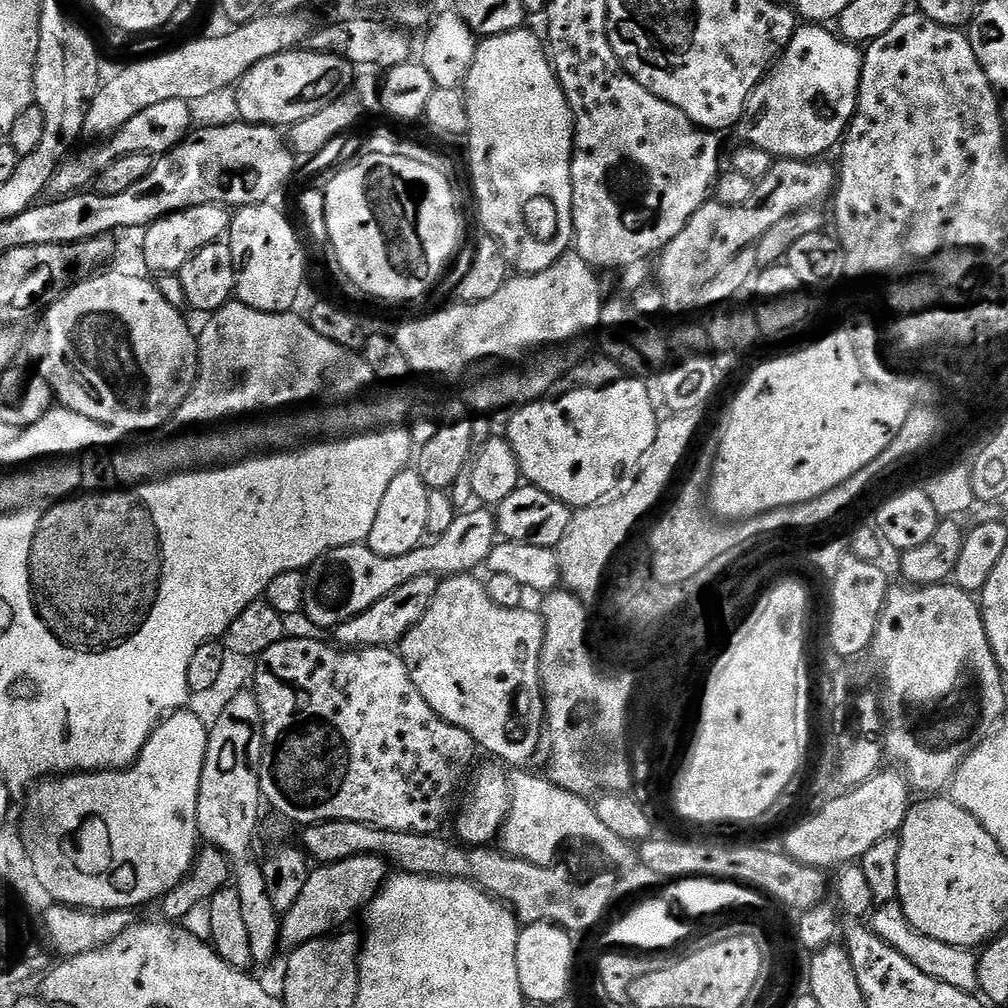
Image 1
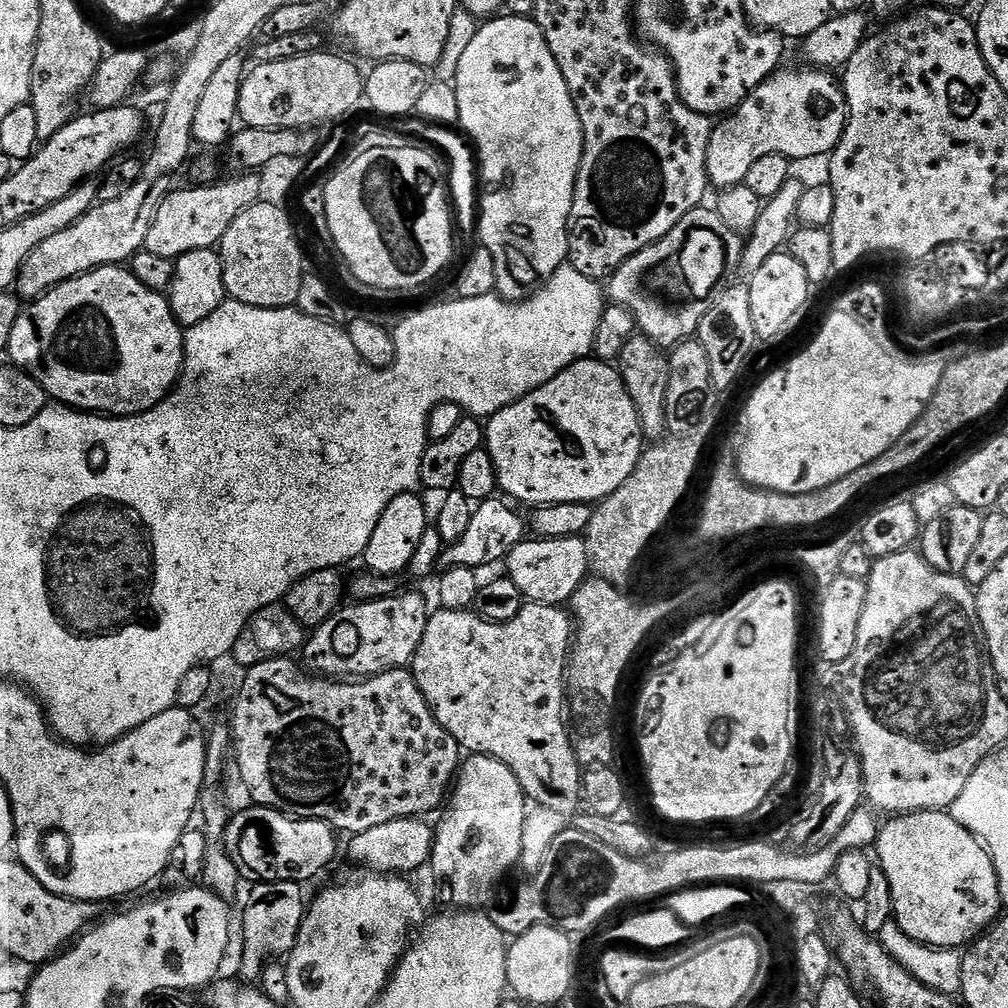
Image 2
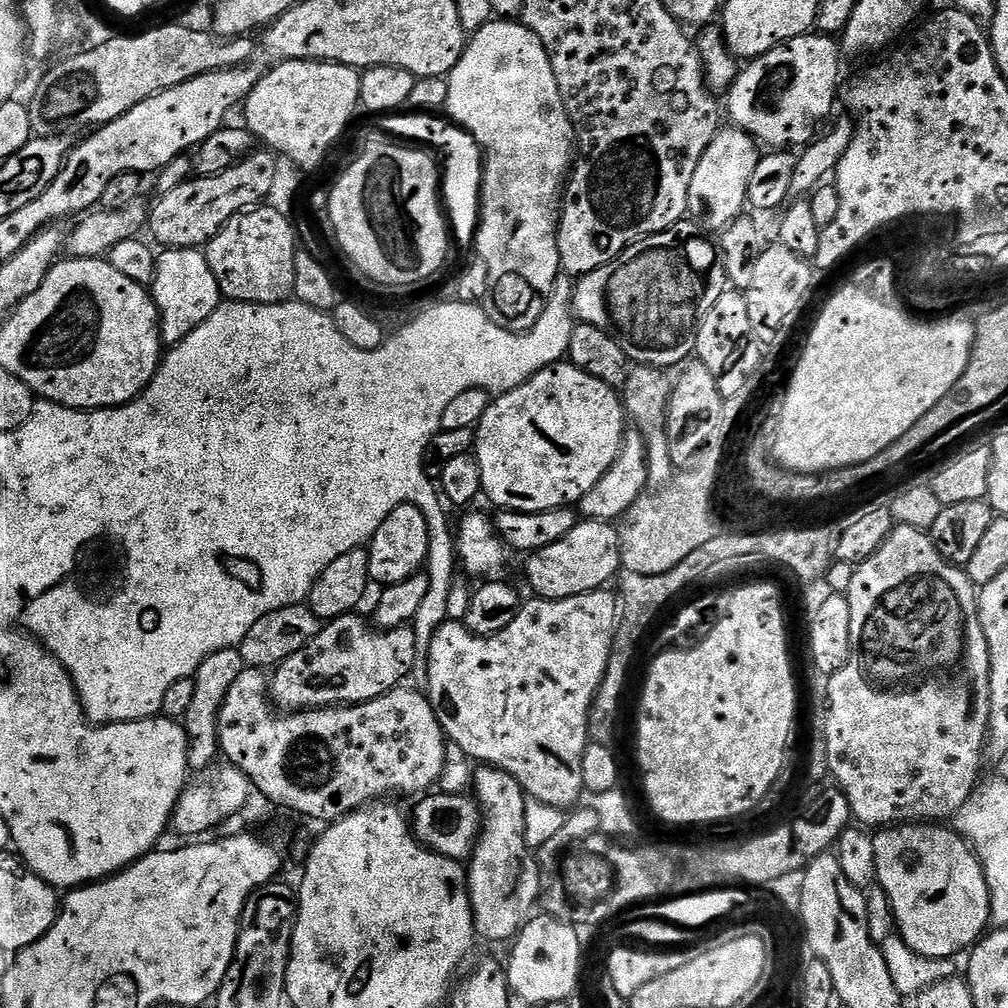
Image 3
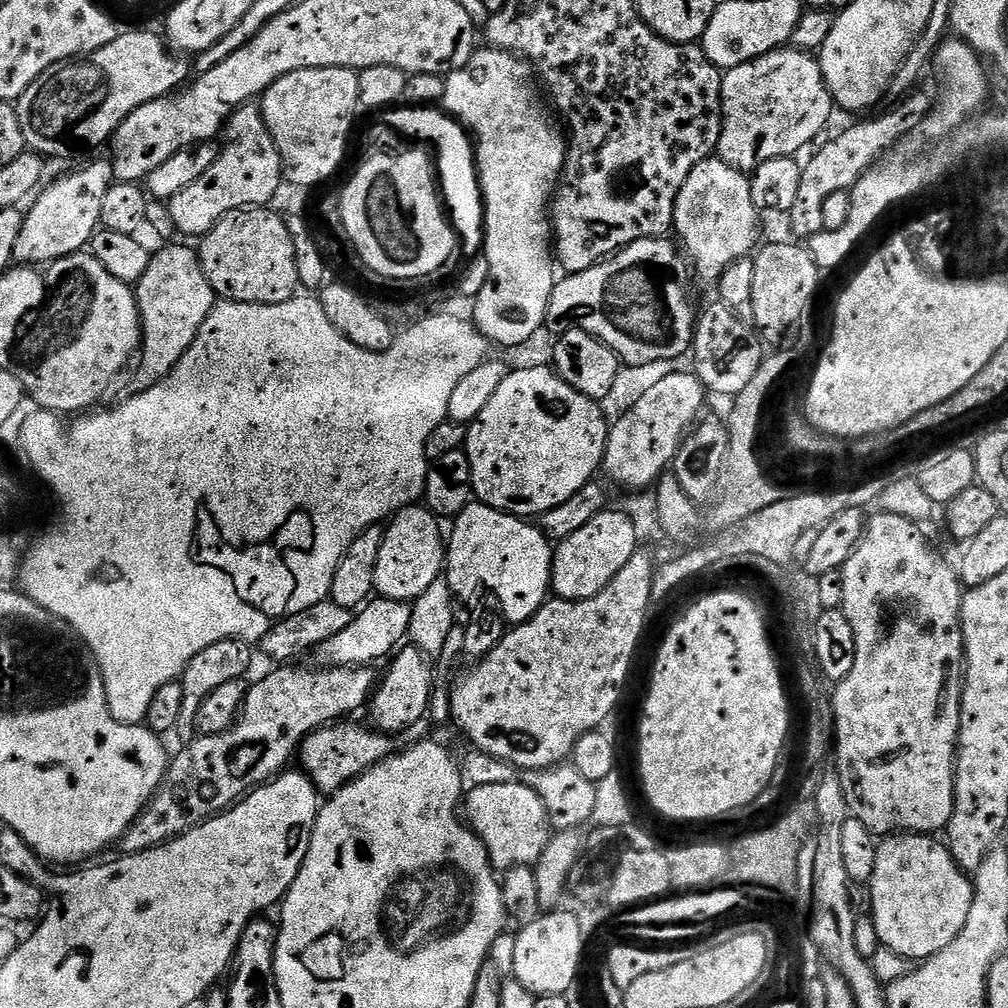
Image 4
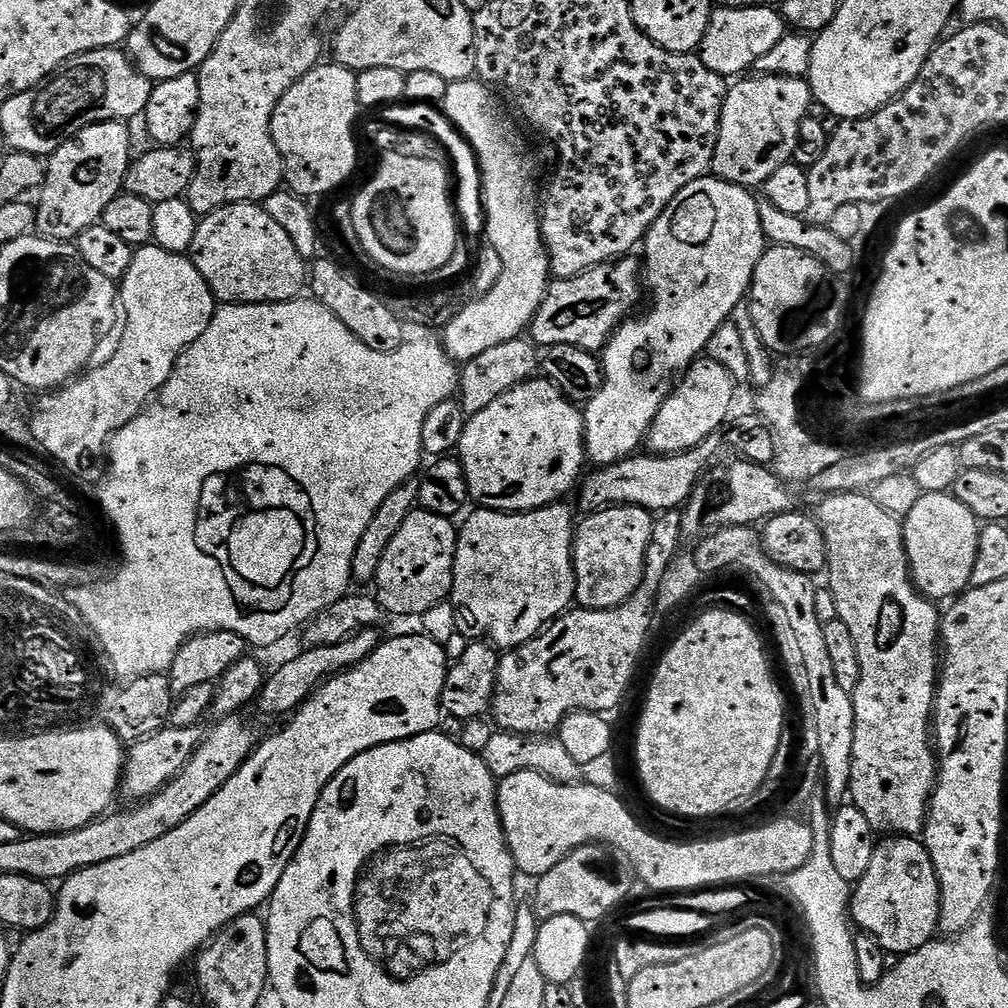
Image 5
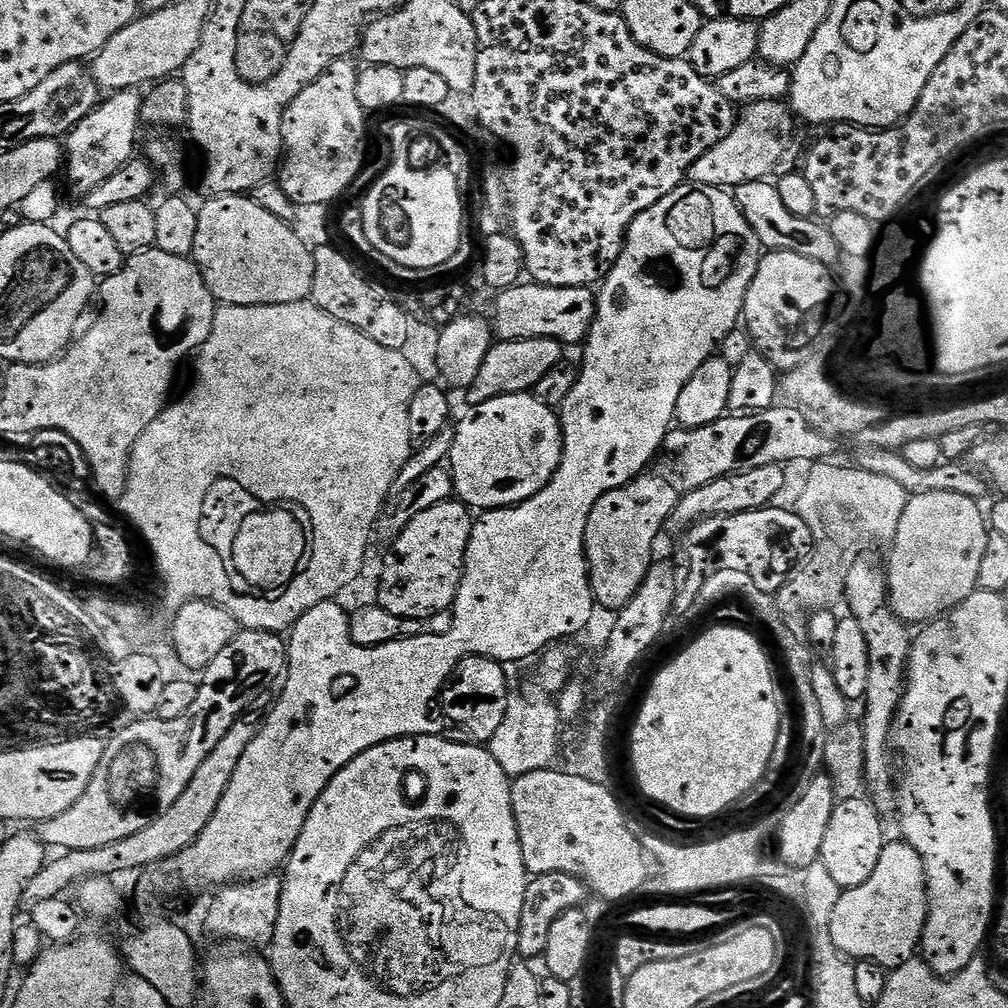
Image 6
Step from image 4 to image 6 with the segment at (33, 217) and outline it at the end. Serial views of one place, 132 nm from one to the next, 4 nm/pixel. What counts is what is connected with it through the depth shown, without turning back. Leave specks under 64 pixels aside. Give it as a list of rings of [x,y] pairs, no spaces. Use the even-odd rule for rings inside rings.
[[[136,90],[113,92],[68,133],[66,173],[68,172],[68,180],[77,192],[77,197],[83,198],[90,190],[94,190],[94,186],[102,186],[102,182],[106,182],[110,174],[118,174],[118,170],[122,170],[122,166],[126,166],[133,159],[136,131],[142,128],[141,99],[141,93]]]

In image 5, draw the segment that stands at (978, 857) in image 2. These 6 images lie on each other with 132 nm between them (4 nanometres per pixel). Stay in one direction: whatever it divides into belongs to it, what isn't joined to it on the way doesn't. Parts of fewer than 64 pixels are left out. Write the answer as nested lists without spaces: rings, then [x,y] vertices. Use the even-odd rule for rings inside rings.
[[[892,836],[877,843],[874,858],[850,897],[850,916],[855,927],[874,937],[888,954],[907,954],[934,939],[940,927],[940,883],[919,839]]]

